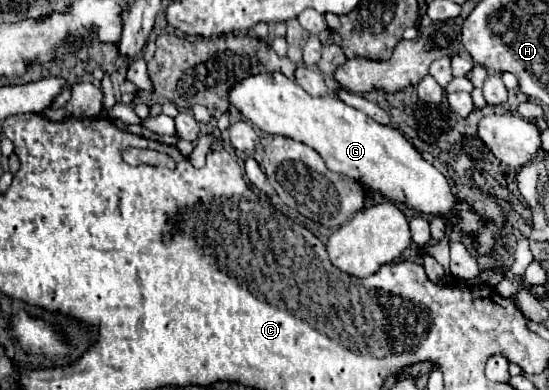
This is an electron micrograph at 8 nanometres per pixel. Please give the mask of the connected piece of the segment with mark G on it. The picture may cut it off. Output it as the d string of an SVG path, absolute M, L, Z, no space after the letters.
M262 72L236 82L228 92L228 102L262 132L288 136L308 144L324 158L330 170L358 180L364 188L372 188L388 200L402 200L408 208L420 214L438 214L446 218L456 208L464 232L476 238L476 250L494 256L498 238L496 224L482 220L482 216L468 204L460 204L450 192L444 174L426 162L396 128L374 122L370 116L346 106L332 94L310 96L282 72Z

